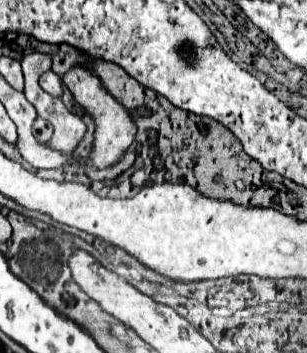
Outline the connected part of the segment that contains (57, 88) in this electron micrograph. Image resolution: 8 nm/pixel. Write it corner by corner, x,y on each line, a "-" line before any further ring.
45,71
39,79
39,85
53,97
61,97
63,93
63,83
61,83
61,77
57,77
53,71

